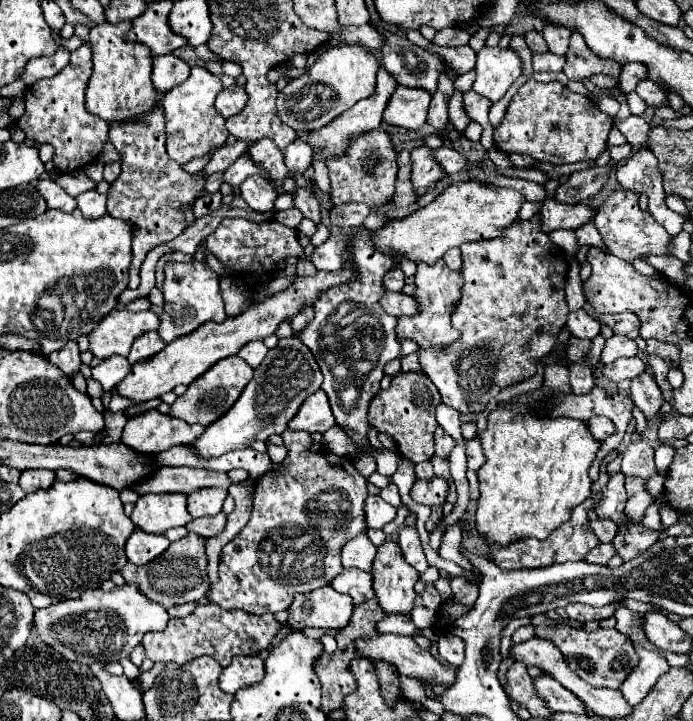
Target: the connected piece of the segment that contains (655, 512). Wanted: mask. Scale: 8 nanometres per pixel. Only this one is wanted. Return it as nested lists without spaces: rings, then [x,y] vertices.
[[[653,503],[645,510],[641,523],[647,528],[653,528],[653,530],[661,530],[661,516],[659,516],[659,508],[657,504]]]

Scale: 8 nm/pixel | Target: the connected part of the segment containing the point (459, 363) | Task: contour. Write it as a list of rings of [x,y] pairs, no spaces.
[[[537,216],[531,220],[515,220],[499,238],[461,244],[461,250],[461,274],[465,284],[461,288],[461,300],[453,312],[453,324],[463,336],[457,340],[457,344],[445,348],[445,352],[419,352],[419,362],[429,380],[437,386],[441,402],[461,414],[467,414],[483,412],[489,400],[495,398],[503,388],[519,384],[537,372],[537,360],[547,356],[555,346],[557,336],[567,322],[569,310],[563,292],[563,272],[567,272],[563,250],[537,228]]]

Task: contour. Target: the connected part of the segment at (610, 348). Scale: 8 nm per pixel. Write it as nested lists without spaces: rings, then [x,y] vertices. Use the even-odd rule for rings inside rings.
[[[613,336],[607,340],[605,348],[603,348],[603,354],[601,354],[601,362],[603,364],[609,364],[621,356],[637,356],[637,344],[635,340],[629,340],[625,336]]]

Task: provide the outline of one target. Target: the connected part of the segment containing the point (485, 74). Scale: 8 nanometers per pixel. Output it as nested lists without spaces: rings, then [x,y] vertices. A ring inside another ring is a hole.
[[[487,48],[477,54],[477,80],[473,90],[489,102],[499,102],[509,86],[521,76],[521,60],[511,48]]]

